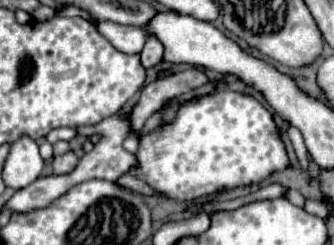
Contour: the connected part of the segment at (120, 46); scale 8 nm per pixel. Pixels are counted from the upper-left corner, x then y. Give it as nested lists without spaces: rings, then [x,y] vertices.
[[[95,22],[97,30],[123,54],[139,54],[145,46],[147,32],[115,22]]]

